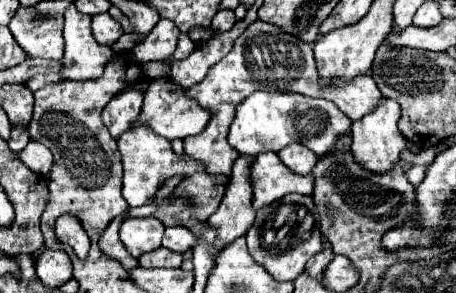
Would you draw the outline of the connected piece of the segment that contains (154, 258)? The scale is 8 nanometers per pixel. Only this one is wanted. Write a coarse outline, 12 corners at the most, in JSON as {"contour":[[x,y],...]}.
{"contour":[[159,247],[141,255],[143,269],[177,269],[183,255]]}

